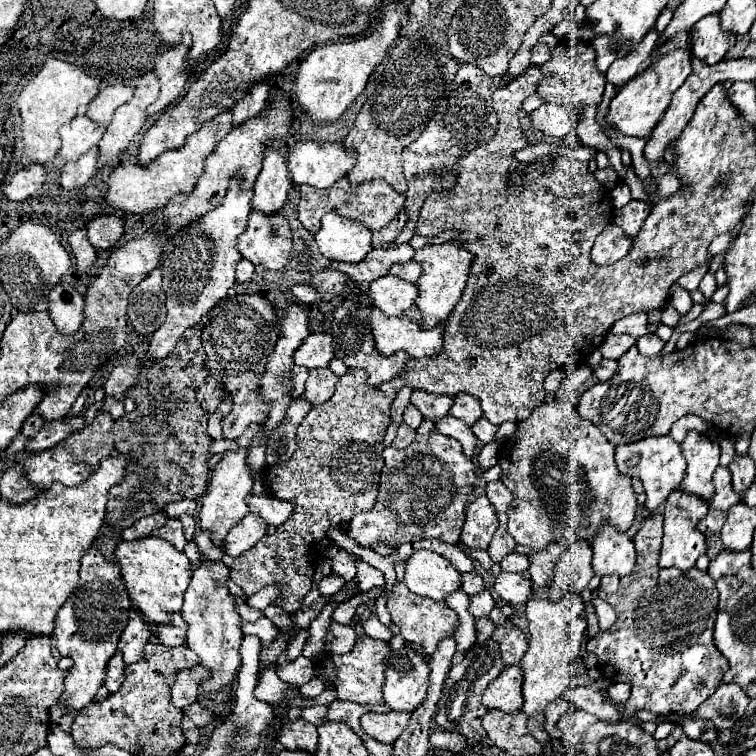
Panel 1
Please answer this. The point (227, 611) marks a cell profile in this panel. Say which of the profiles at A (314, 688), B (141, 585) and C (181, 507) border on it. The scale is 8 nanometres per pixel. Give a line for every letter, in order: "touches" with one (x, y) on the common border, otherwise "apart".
A: apart
B: touches (186, 590)
C: apart

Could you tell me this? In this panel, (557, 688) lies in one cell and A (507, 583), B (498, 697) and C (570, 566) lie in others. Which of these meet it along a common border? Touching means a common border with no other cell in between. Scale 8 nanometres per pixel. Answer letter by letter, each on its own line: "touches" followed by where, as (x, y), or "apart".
A: touches (530, 596)
B: touches (521, 685)
C: touches (562, 598)

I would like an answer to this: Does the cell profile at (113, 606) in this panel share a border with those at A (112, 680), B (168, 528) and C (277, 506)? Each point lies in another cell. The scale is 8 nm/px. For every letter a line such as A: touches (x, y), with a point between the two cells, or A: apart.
A: touches (106, 666)
B: apart
C: apart

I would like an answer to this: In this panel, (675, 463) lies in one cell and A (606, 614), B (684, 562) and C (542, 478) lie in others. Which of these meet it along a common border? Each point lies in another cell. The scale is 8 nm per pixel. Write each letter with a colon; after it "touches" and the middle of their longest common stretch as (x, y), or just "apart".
A: apart
B: touches (670, 494)
C: touches (617, 467)

